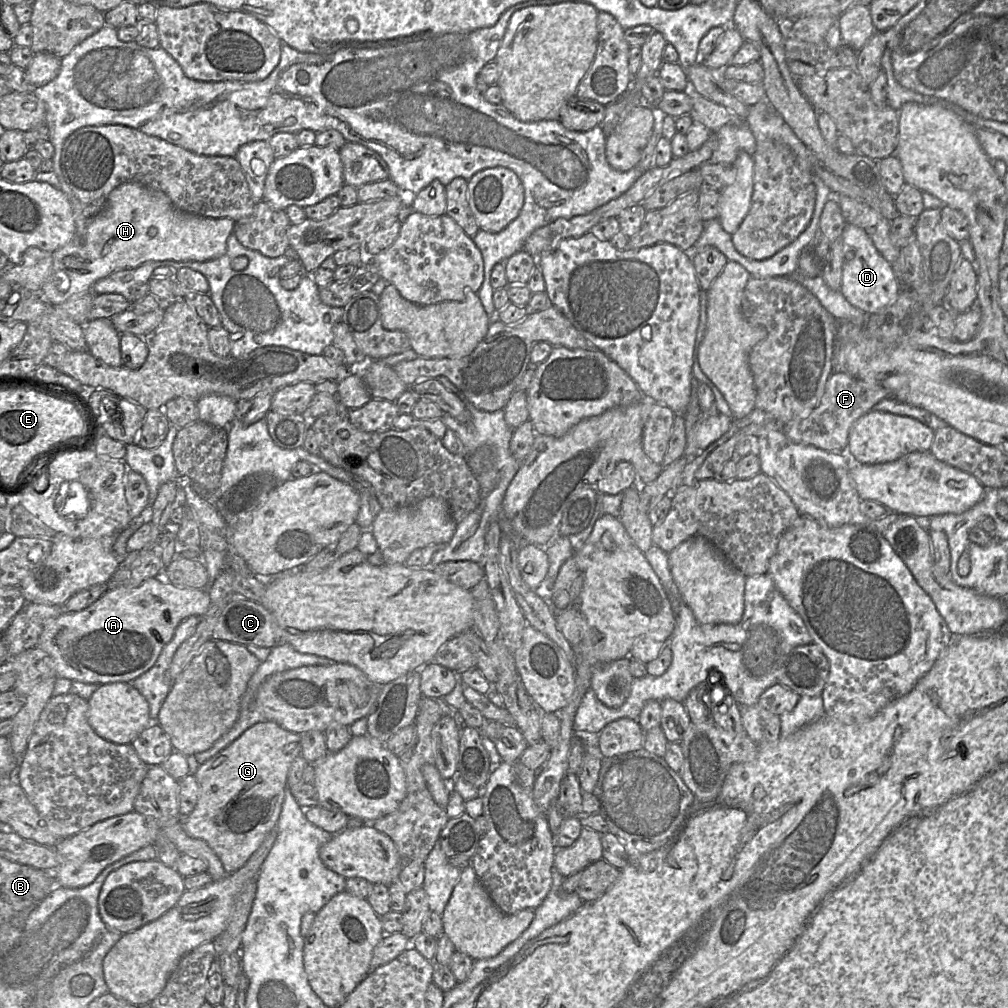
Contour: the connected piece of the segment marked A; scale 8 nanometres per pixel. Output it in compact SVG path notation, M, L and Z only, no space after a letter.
M161 576L149 578L138 586L122 582L112 585L89 607L77 612L64 610L57 618L48 622L37 647L50 656L58 677L98 685L131 683L155 664L164 646L172 639L177 626L189 616L204 615L209 605L207 589L179 588L161 579Z

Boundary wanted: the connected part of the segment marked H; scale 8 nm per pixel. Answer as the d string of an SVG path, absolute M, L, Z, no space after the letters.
M134 182L123 183L110 192L104 208L88 221L83 236L81 237L77 236L77 228L76 228L76 237L74 238L74 240L72 240L65 246L57 249L52 253L53 263L51 267L51 272L42 285L41 295L50 304L58 305L64 303L65 301L74 296L90 292L93 284L96 281L104 277L107 277L113 272L119 270L136 268L144 263L154 261L176 261L176 262L209 261L212 259L219 258L223 256L227 251L227 240L229 235L233 232L234 225L235 221L233 221L230 218L210 218L181 211L177 209L171 202L170 198L160 190L152 189Z

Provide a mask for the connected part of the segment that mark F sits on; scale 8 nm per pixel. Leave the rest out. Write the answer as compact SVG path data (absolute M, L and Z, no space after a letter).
M842 372L829 377L818 405L806 417L797 417L781 427L787 438L796 444L812 445L833 453L846 453L849 431L854 422L870 411L879 401L890 398L880 385L869 383Z

